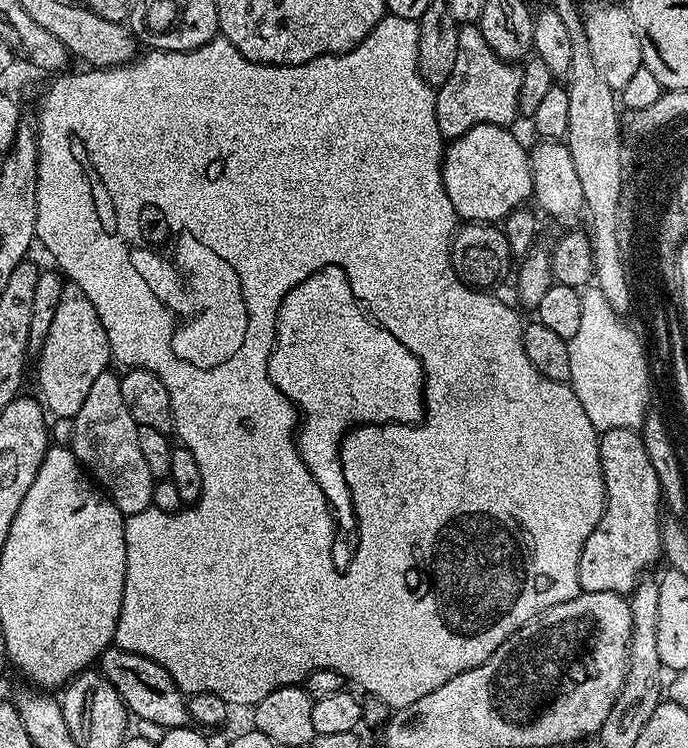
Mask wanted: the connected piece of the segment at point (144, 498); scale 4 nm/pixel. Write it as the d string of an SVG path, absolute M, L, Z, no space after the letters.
M109 370L98 378L86 393L82 410L72 417L70 447L76 459L90 473L91 479L106 493L112 505L124 517L137 516L142 510L152 507L154 478L146 458L138 446L138 424L122 398L120 376Z

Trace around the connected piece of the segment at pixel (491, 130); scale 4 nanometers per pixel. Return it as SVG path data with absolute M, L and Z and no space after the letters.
M479 124L451 141L444 149L442 178L446 194L454 206L457 217L464 222L496 224L507 218L516 207L523 207L533 199L532 175L528 161L529 149L520 145L520 140L503 124Z

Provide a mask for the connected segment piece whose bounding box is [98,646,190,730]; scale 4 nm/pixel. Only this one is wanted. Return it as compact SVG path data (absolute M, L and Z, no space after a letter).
M109 646L104 649L98 661L98 671L118 690L118 694L127 706L129 713L148 724L157 724L160 730L183 728L190 717L186 707L185 693L170 678L170 674L158 662L150 658L142 658L142 654L124 652L118 647Z

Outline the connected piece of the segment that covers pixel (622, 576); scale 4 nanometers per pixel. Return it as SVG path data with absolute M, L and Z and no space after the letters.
M631 428L610 430L600 436L600 465L604 475L604 513L582 546L578 578L586 592L628 594L660 556L662 497L658 475L646 454L641 433Z

